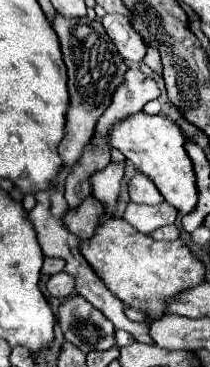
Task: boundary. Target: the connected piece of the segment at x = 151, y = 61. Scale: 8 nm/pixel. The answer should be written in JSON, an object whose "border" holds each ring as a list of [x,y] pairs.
{"border":[[[148,47],[148,53],[146,53],[146,57],[144,57],[144,63],[154,71],[154,73],[158,73],[158,75],[162,75],[162,65],[160,65],[160,55],[156,53],[156,49],[150,49]]]}

